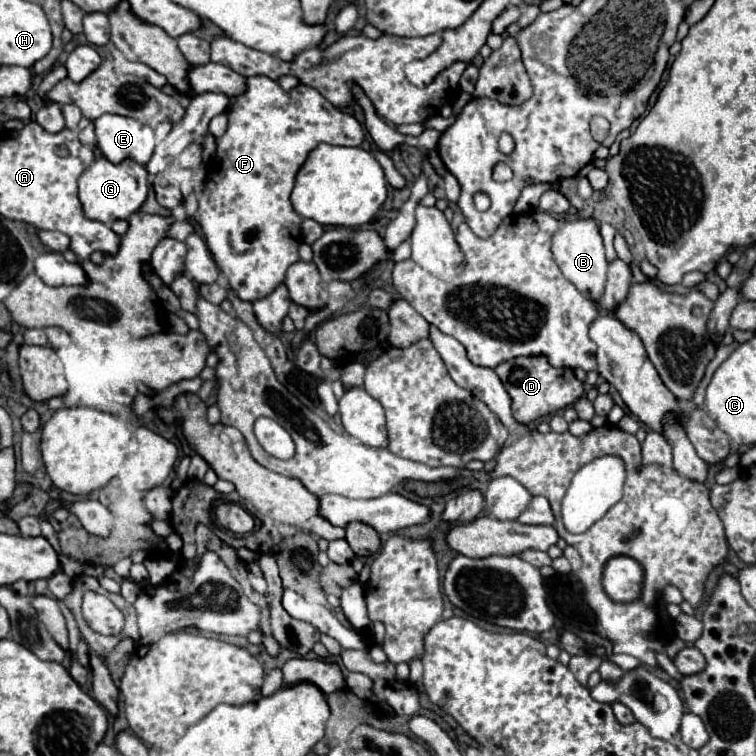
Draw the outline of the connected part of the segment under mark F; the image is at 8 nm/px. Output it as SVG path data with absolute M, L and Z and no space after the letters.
M262 76L246 80L248 90L236 98L228 110L228 130L218 138L218 150L214 164L208 172L204 190L196 192L198 212L196 222L200 224L206 244L220 268L228 276L230 288L238 298L254 302L272 294L272 290L286 280L286 270L290 264L298 262L300 248L300 224L302 218L294 212L290 204L290 190L294 188L294 178L308 158L310 150L320 142L334 146L360 146L364 142L364 130L358 120L338 108L334 108L318 90L298 84L296 88L284 92L278 82Z

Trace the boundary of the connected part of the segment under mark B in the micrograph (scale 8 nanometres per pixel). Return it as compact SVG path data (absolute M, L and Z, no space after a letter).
M580 218L572 222L564 222L560 230L552 238L552 252L554 260L560 266L562 274L590 300L600 302L604 294L604 282L606 282L606 270L608 270L608 260L604 256L604 244L598 232L598 224L590 218Z

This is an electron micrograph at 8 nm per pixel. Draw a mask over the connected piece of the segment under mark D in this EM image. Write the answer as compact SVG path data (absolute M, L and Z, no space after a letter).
M520 356L498 364L498 378L502 380L506 392L512 398L512 414L522 424L532 424L542 416L556 414L566 406L572 406L578 398L584 396L584 384L574 376L570 368L554 368L542 356Z

